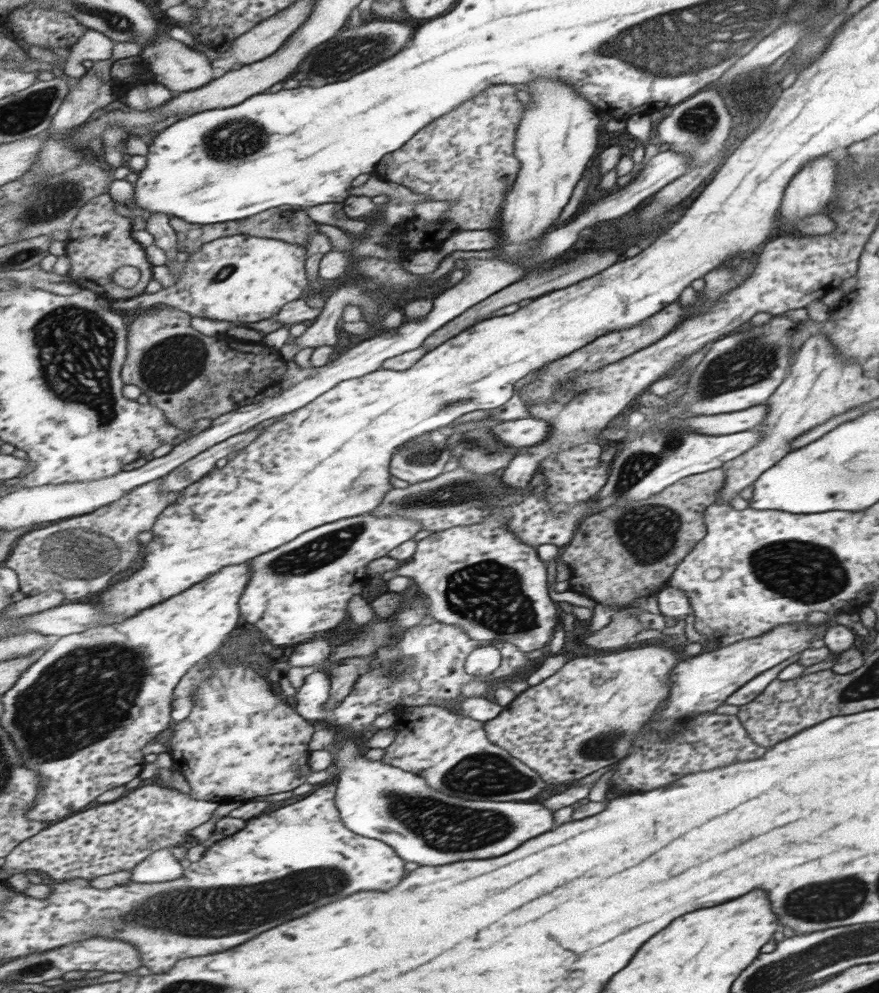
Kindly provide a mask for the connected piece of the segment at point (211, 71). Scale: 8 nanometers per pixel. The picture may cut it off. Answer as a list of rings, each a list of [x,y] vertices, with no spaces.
[[[162,32],[150,45],[150,48],[141,52],[141,56],[151,73],[155,73],[157,82],[179,94],[203,88],[218,75],[215,74],[218,71],[212,66],[212,62],[209,62],[205,52],[197,52],[197,50],[192,49],[183,42],[170,38],[168,33]]]

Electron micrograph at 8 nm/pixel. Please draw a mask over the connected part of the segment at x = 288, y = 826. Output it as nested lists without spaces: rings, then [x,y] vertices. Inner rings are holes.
[[[331,783],[329,785],[325,785],[320,789],[317,789],[317,792],[312,792],[305,795],[303,798],[305,800],[301,800],[301,802],[295,802],[295,804],[289,804],[289,806],[285,806],[285,808],[279,808],[279,810],[275,810],[275,812],[269,812],[269,814],[261,814],[261,816],[257,816],[257,818],[251,818],[249,822],[247,822],[247,826],[241,830],[241,832],[237,832],[237,834],[233,834],[233,836],[229,836],[229,838],[225,838],[225,840],[221,840],[221,842],[217,842],[217,846],[211,846],[209,850],[206,850],[202,857],[196,861],[192,862],[191,866],[185,868],[184,877],[179,878],[175,881],[167,882],[167,884],[175,884],[177,886],[177,890],[175,890],[175,886],[173,886],[173,890],[165,890],[165,892],[159,892],[157,896],[153,896],[154,900],[151,900],[148,904],[145,904],[142,908],[139,908],[136,912],[132,914],[127,914],[125,916],[125,930],[109,930],[107,934],[103,934],[103,936],[107,936],[107,938],[119,938],[119,940],[124,941],[125,943],[131,944],[137,948],[139,954],[141,954],[141,960],[143,960],[143,966],[150,968],[150,970],[155,974],[163,974],[165,971],[171,971],[173,966],[177,965],[180,960],[191,957],[199,957],[199,956],[207,956],[217,954],[217,952],[223,952],[223,950],[227,950],[227,948],[235,948],[235,946],[239,946],[239,944],[243,944],[243,942],[247,942],[247,940],[251,940],[251,938],[257,938],[261,932],[265,932],[265,930],[271,930],[271,928],[275,928],[275,926],[279,926],[279,924],[283,924],[283,922],[289,922],[289,920],[293,920],[293,918],[299,918],[299,916],[303,916],[303,914],[307,914],[307,912],[311,912],[311,910],[305,910],[305,908],[319,908],[319,906],[325,906],[325,904],[329,904],[329,902],[335,902],[335,900],[341,900],[341,898],[345,898],[347,894],[351,894],[351,892],[359,892],[359,890],[387,890],[387,888],[393,888],[401,878],[403,878],[403,860],[401,860],[400,855],[396,854],[396,851],[393,850],[391,846],[389,846],[385,842],[381,842],[375,838],[365,838],[361,835],[355,834],[353,831],[349,830],[348,827],[345,826],[344,819],[341,816],[341,812],[339,808],[337,808],[337,785]]]

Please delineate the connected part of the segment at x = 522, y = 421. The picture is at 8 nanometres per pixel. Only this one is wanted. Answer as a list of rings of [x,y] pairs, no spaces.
[[[523,417],[518,420],[503,421],[490,428],[490,432],[503,443],[513,448],[533,446],[543,442],[550,434],[550,427],[543,420]]]

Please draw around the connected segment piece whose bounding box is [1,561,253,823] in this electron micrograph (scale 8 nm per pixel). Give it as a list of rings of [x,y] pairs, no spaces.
[[[250,562],[227,566],[203,582],[143,610],[120,623],[91,627],[85,632],[61,638],[43,658],[21,674],[17,686],[3,696],[5,716],[1,726],[13,736],[21,762],[41,774],[41,792],[29,810],[29,818],[58,823],[95,805],[95,798],[107,790],[129,784],[145,765],[143,748],[172,728],[173,700],[181,680],[195,665],[209,658],[243,626],[240,598],[252,580]]]

